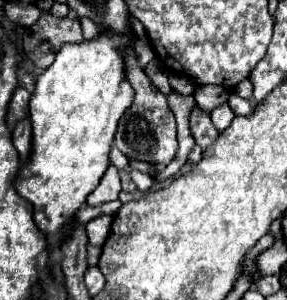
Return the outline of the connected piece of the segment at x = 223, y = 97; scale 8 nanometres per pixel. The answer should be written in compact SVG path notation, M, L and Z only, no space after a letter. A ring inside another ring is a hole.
M206 84L196 90L198 108L204 112L212 112L216 106L224 104L228 100L228 96L230 96L230 92L224 86L216 86L216 84Z

